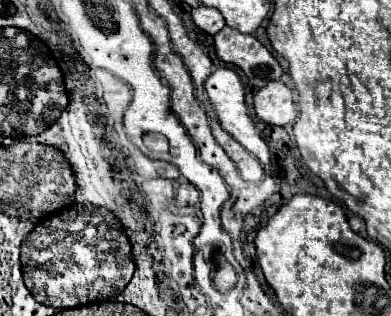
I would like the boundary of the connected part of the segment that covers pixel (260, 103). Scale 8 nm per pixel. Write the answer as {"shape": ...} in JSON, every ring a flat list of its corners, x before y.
{"shape":[[268,82,254,96,254,108,262,122,274,126,286,126,296,118,296,104,292,90,284,82]]}

